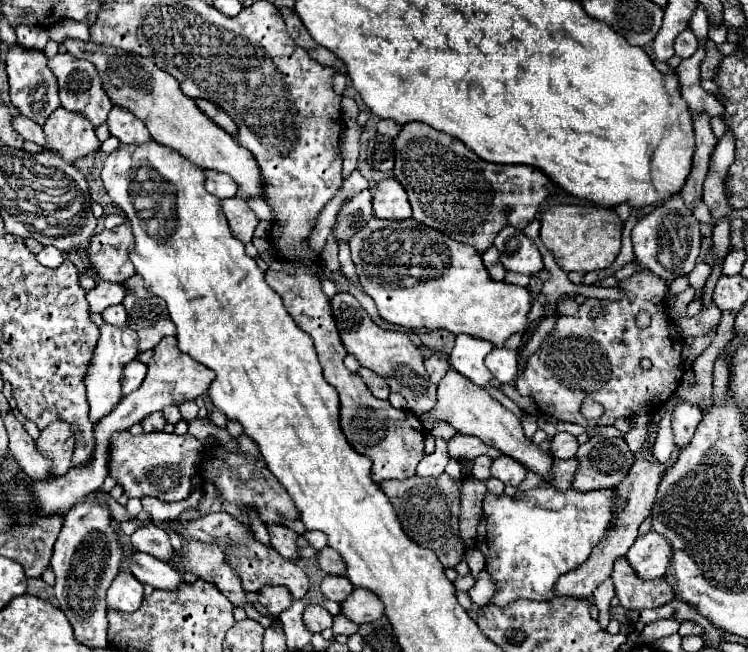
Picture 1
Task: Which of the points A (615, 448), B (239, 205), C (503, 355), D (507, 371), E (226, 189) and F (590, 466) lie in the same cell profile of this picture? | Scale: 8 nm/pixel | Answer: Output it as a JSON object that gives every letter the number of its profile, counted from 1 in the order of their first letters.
{"A":1,"B":2,"C":3,"D":3,"E":4,"F":1}

